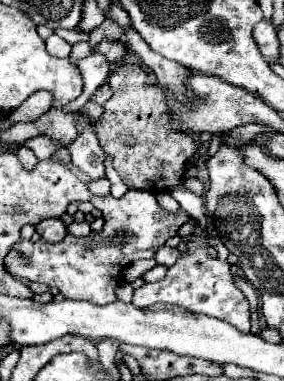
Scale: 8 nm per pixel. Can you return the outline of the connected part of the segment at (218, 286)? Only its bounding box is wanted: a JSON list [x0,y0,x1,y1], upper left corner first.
[133,236,249,333]

